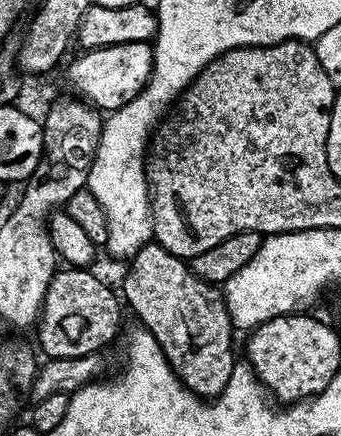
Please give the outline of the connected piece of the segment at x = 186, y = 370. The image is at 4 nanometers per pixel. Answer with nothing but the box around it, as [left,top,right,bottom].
[122,241,237,397]

